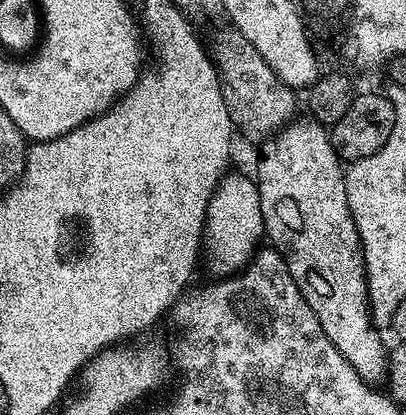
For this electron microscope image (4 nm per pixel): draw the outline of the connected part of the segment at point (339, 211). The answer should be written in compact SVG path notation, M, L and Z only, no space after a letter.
M315 120L293 121L280 133L263 143L264 159L256 166L254 181L260 193L264 232L271 249L277 250L284 258L286 268L298 284L298 292L310 304L322 332L342 352L342 356L358 372L358 376L369 384L385 381L388 372L389 351L384 350L380 339L381 331L372 320L372 307L368 304L368 279L364 272L364 245L360 243L360 233L354 224L350 204L346 196L345 167L342 159L332 146L329 131Z

